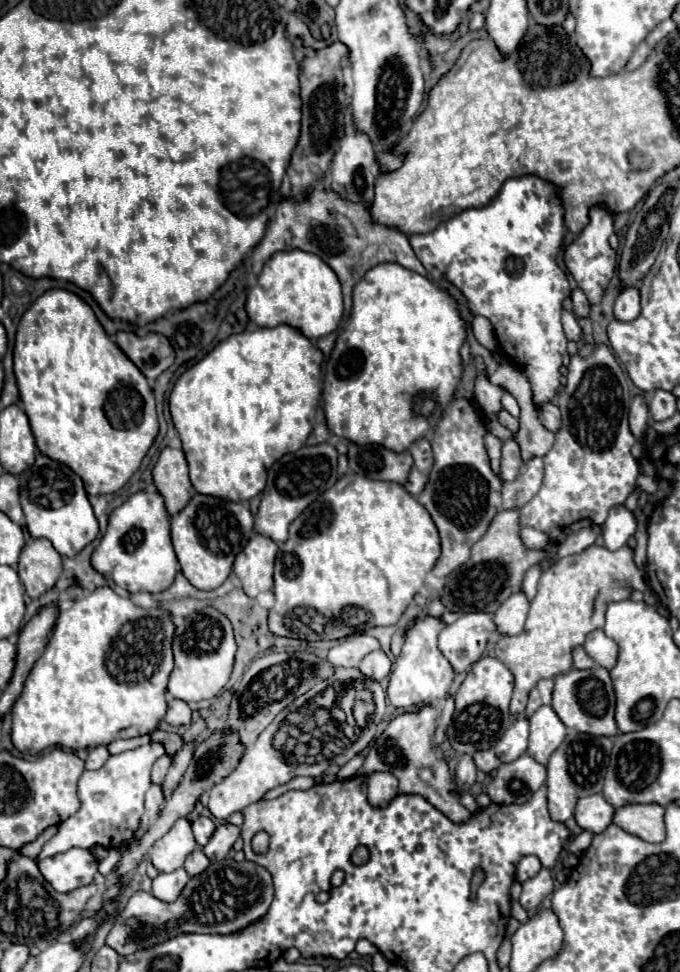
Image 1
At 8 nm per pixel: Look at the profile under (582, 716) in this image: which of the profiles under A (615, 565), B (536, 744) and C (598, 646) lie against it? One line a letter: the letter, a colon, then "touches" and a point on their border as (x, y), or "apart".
A: touches (564, 672)
B: touches (558, 717)
C: touches (603, 667)

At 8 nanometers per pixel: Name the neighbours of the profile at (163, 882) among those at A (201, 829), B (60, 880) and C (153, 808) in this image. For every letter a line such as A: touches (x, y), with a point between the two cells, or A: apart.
A: apart
B: apart
C: apart

